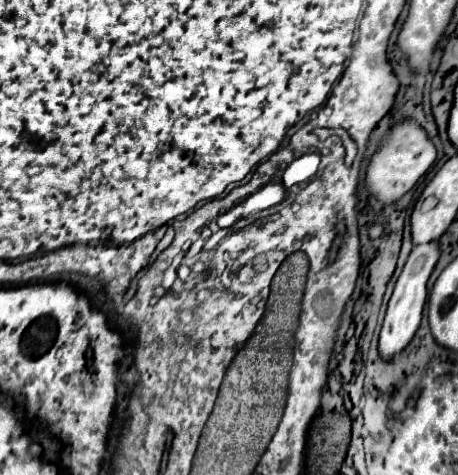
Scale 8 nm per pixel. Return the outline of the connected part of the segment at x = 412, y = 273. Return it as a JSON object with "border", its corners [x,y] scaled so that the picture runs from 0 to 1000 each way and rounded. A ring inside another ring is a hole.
{"border":[[[948,505],[943,514],[908,514],[878,564],[878,577],[860,602],[856,627],[847,636],[847,653],[843,653],[843,669],[834,682],[834,699],[830,699],[830,745],[838,754],[856,754],[860,745],[869,745],[873,737],[882,737],[891,728],[891,720],[900,716],[904,699],[913,695],[917,669],[921,669],[921,648],[930,636],[930,594],[952,560],[961,543],[961,505]]]}

